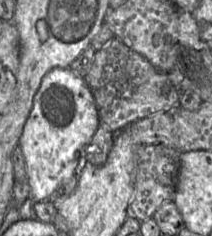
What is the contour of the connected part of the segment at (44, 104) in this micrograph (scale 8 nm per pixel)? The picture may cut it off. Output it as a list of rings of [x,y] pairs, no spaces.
[[[53,68],[42,78],[34,98],[30,114],[25,122],[18,145],[21,147],[31,196],[36,201],[48,200],[56,188],[75,174],[86,148],[99,127],[95,99],[84,77],[70,68]]]

